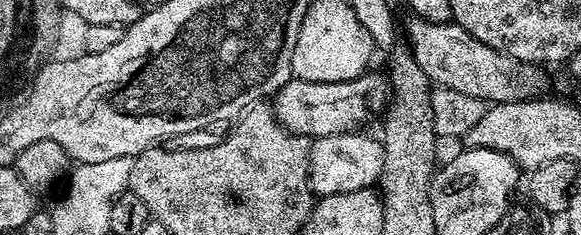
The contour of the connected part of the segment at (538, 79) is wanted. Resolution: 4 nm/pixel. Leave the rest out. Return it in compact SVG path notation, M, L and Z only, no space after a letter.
M417 16L411 17L411 22L406 26L406 34L410 51L414 54L416 64L424 68L424 76L430 78L435 87L447 86L456 92L464 92L464 96L476 96L487 104L495 102L525 102L528 98L540 98L547 93L550 78L545 74L541 65L532 62L519 62L509 54L501 54L493 50L488 44L476 40L476 36L469 34L457 22L429 22Z

